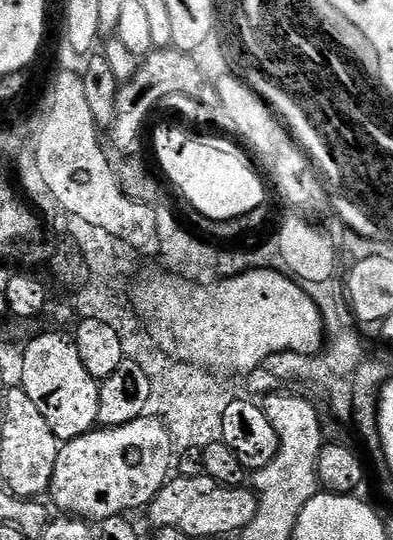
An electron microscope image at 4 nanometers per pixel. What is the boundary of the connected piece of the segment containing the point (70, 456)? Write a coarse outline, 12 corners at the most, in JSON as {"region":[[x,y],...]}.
{"region":[[162,419],[60,446],[49,499],[102,521],[168,483]]}

